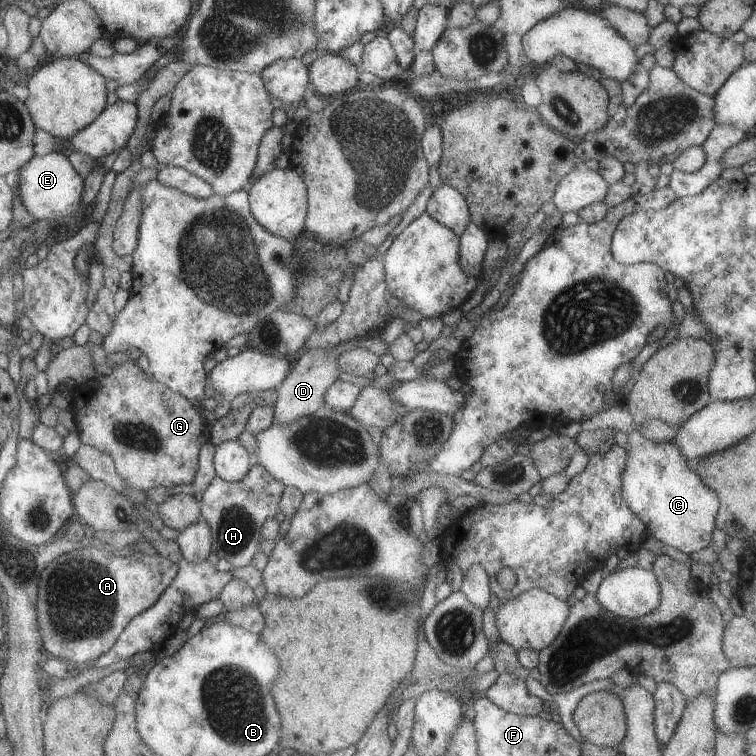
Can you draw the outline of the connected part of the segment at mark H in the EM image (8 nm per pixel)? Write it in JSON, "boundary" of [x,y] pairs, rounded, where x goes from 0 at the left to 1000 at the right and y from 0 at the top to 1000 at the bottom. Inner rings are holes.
{"boundary":[[[332,612],[328,626],[313,638],[304,639],[284,628],[270,646],[269,653],[266,653],[266,663],[263,664],[265,683],[278,698],[280,730],[283,730],[288,738],[300,741],[308,751],[329,747],[335,733],[343,728],[341,721],[345,714],[344,701],[347,693],[353,687],[358,687],[368,676],[368,667],[376,644],[376,640],[364,635],[364,632],[351,622],[349,616],[336,612]]]}

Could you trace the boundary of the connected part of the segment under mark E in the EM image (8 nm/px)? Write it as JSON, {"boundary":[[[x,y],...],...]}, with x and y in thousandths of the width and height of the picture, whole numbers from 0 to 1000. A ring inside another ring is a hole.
{"boundary":[[[82,198],[58,205],[44,204],[24,225],[21,235],[24,261],[45,291],[62,290],[86,299],[97,291],[106,292],[118,280],[118,276],[110,279],[106,275],[110,245],[110,237],[97,225],[91,210],[82,202]]]}

